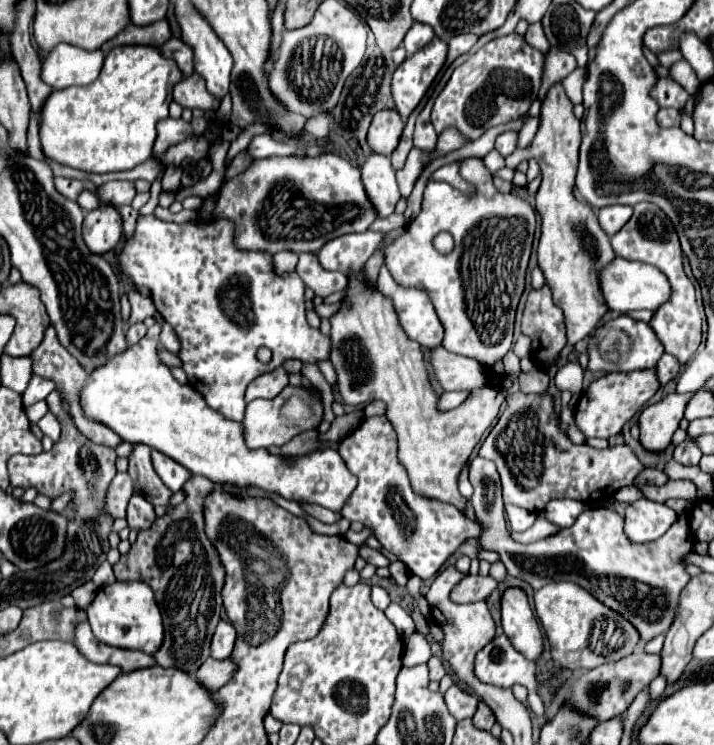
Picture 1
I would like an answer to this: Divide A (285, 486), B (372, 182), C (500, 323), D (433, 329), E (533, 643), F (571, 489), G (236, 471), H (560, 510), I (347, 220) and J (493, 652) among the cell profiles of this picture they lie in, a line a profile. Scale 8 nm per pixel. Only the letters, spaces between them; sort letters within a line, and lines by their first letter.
A G
B
C
D
E
F
H
I
J

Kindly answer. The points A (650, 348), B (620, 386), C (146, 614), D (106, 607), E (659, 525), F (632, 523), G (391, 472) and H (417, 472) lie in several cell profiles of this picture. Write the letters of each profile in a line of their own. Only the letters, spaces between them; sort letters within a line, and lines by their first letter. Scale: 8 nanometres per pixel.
A
B
C D
E F
G
H

